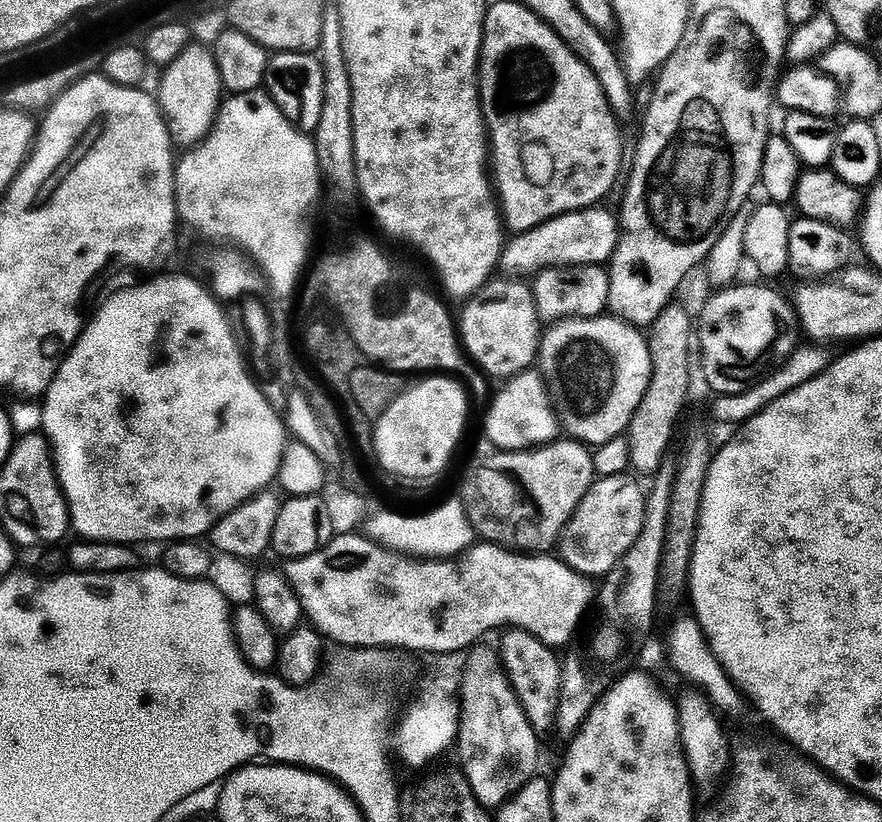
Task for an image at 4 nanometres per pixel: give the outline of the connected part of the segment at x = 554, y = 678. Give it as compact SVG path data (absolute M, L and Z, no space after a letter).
M510 630L505 634L502 667L508 674L509 683L516 691L520 705L524 707L530 726L538 734L545 734L558 724L560 714L560 691L563 688L564 666L561 657L546 647L536 636L523 630Z

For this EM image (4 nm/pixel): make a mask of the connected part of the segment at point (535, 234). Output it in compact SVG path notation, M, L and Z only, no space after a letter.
M604 206L585 208L583 212L569 212L566 216L559 216L539 224L534 230L513 235L507 241L504 255L500 257L499 267L505 268L512 276L535 277L549 268L578 268L589 264L607 265L616 253L616 243L620 241L620 229L615 215L612 216Z

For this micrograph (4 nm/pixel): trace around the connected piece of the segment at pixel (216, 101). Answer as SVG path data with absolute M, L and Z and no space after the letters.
M189 46L187 50L163 69L164 77L160 80L160 111L168 122L168 130L177 145L196 146L207 137L218 120L222 108L224 83L220 81L220 71L216 65L216 57L204 48Z

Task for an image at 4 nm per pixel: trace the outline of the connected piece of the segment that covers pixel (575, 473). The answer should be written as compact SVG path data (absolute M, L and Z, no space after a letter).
M561 439L531 450L522 452L497 451L495 456L500 459L500 468L508 468L512 476L520 476L528 488L532 488L537 495L537 503L544 510L544 517L539 529L528 533L537 549L544 550L547 544L557 543L558 537L567 529L568 521L576 513L576 508L584 500L584 496L591 490L597 479L592 461L592 452L583 443L575 439Z

